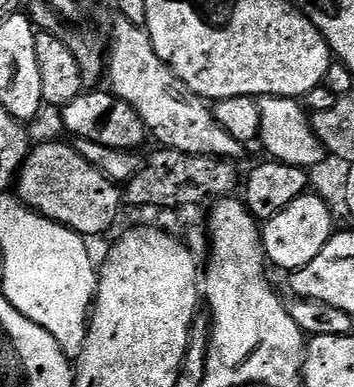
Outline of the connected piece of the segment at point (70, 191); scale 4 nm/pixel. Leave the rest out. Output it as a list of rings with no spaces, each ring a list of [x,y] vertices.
[[[46,141],[31,148],[18,174],[16,193],[43,217],[57,221],[86,239],[108,232],[117,223],[118,212],[124,209],[119,186],[78,153],[73,144],[65,145],[62,141]]]

